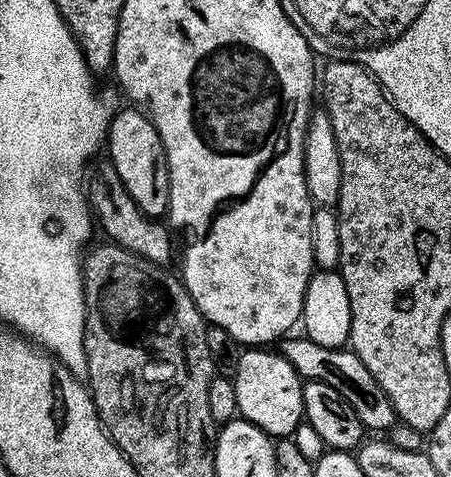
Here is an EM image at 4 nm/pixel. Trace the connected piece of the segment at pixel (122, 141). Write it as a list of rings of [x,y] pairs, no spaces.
[[[137,107],[122,109],[110,118],[110,127],[106,130],[105,148],[110,148],[108,159],[116,167],[116,175],[120,175],[120,183],[128,187],[128,195],[140,207],[140,211],[155,219],[167,216],[170,208],[170,176],[166,166],[164,143],[160,143],[160,135],[150,118]]]

